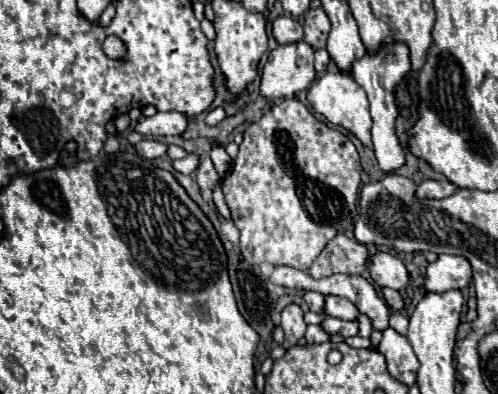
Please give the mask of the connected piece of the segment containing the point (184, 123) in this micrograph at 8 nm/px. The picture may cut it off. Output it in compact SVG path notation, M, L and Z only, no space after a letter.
M166 111L156 113L154 117L142 117L136 125L136 131L142 135L154 135L154 137L170 137L170 135L182 135L188 127L188 117L178 111Z

